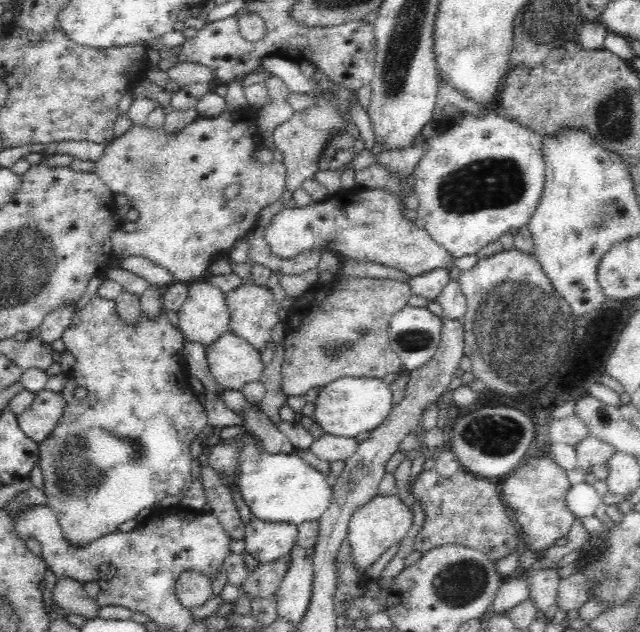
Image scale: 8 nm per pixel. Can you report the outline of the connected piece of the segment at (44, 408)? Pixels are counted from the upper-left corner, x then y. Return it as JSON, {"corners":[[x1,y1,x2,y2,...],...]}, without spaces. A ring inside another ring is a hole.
{"corners":[[47,389,36,393,36,399,21,415,16,415,18,425,25,435,41,443,57,425,65,408,65,401,61,392]]}

